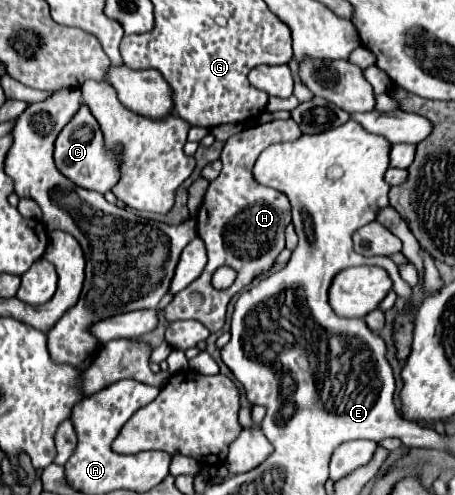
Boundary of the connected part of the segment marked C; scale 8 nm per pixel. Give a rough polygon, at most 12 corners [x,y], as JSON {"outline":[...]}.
{"outline":[[87,105],[59,133],[55,165],[101,195],[119,181]]}

